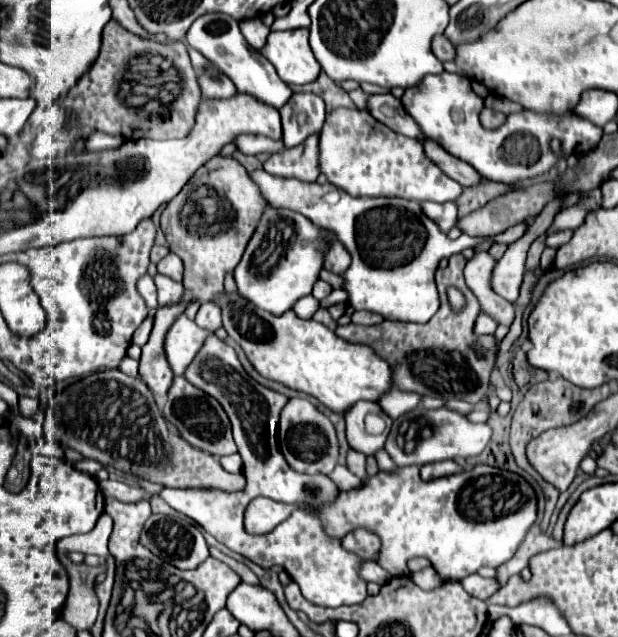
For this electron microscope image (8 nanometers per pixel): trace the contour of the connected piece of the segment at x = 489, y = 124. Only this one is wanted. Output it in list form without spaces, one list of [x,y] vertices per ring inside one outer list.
[[[484,108],[484,110],[480,112],[480,122],[482,122],[482,126],[488,128],[488,130],[494,130],[494,128],[502,126],[504,120],[506,120],[506,116],[504,116],[502,112],[494,112],[494,110],[490,110],[490,108]]]

